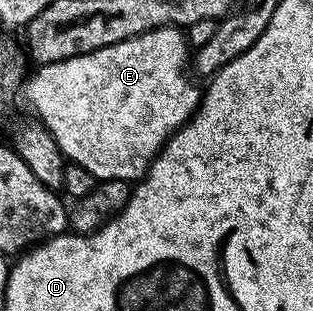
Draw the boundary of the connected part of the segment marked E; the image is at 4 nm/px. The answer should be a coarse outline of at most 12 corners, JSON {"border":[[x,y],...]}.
{"border":[[179,27],[22,87],[65,160],[143,179],[200,106]]}

